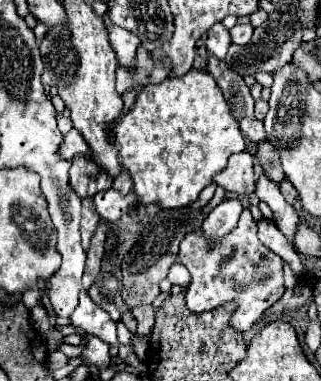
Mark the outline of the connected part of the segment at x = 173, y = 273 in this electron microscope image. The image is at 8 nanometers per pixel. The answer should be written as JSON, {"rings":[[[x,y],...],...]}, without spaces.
{"rings":[[[173,264],[173,268],[169,270],[169,276],[167,276],[169,280],[171,280],[171,284],[179,284],[179,286],[185,286],[185,284],[189,284],[191,282],[191,274],[189,274],[189,270],[183,266],[183,264]]]}

